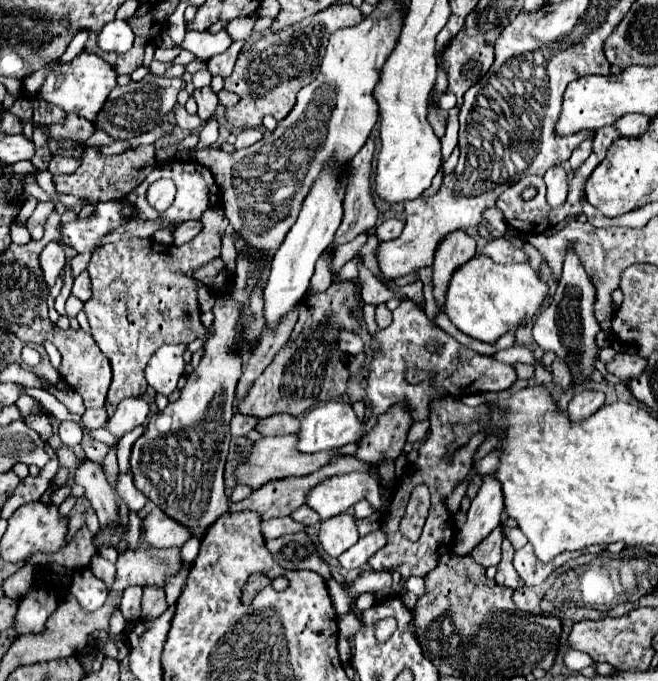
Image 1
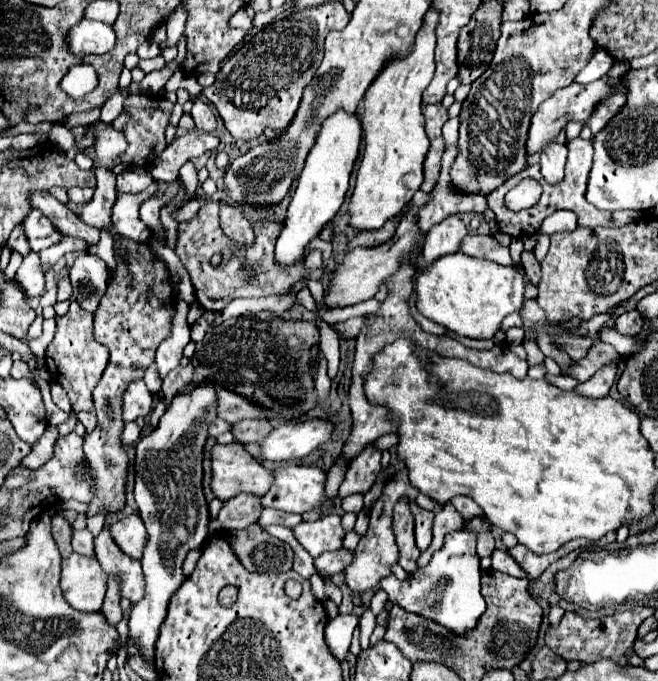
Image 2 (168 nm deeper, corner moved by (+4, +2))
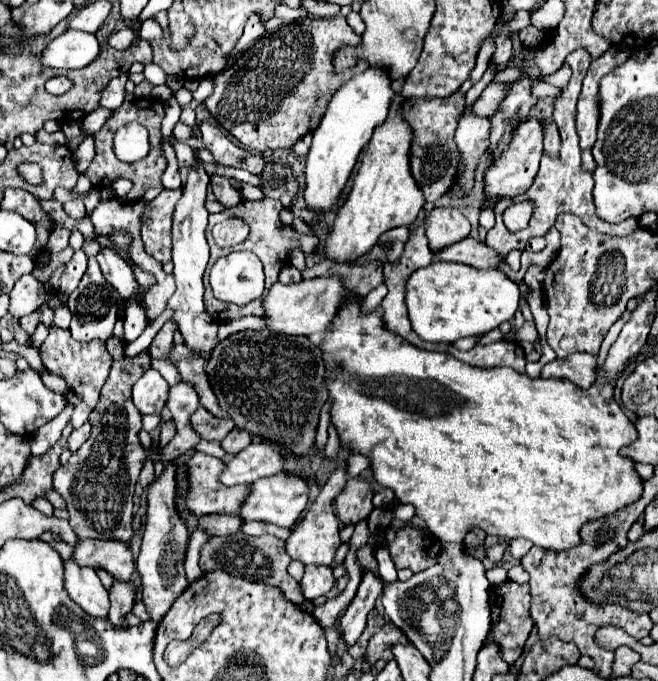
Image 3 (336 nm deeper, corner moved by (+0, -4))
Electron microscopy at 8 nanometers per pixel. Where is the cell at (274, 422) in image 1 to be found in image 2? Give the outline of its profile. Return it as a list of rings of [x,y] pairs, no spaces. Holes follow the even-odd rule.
[[[240,420],[240,422],[232,424],[232,428],[230,428],[236,442],[242,442],[242,444],[260,442],[260,438],[264,438],[268,434],[268,430],[272,430],[272,426],[266,420]]]

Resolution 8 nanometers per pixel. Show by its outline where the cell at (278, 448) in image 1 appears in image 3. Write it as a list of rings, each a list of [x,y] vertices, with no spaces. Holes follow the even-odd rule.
[[[196,452],[188,462],[190,472],[190,494],[188,508],[198,514],[236,514],[244,496],[248,496],[250,486],[224,486],[220,484],[220,472],[224,472],[224,462]]]

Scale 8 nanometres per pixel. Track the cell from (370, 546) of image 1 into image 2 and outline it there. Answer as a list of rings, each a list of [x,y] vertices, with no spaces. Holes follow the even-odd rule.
[[[336,550],[336,552],[324,552],[314,560],[314,568],[316,572],[324,578],[324,576],[334,576],[338,572],[344,570],[344,566],[348,566],[348,558],[352,558],[350,550]]]

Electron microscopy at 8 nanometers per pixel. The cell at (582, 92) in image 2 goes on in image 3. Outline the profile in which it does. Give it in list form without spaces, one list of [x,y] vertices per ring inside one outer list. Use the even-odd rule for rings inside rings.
[[[528,118],[524,120],[518,128],[516,128],[516,136],[512,138],[510,142],[510,148],[508,152],[504,152],[488,170],[486,170],[486,196],[492,196],[492,198],[512,198],[512,196],[518,196],[518,194],[524,194],[536,172],[538,172],[538,164],[540,164],[540,158],[542,158],[542,144],[544,142],[544,124],[540,118]]]

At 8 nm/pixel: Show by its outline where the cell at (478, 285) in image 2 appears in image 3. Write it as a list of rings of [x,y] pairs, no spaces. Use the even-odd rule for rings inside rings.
[[[434,260],[432,264],[416,270],[406,282],[406,304],[408,304],[412,330],[422,340],[430,340],[430,342],[452,344],[458,338],[484,336],[486,332],[498,328],[502,322],[514,318],[518,310],[518,298],[520,298],[518,284],[510,280],[502,270],[480,270],[468,264],[456,264],[456,262]]]

